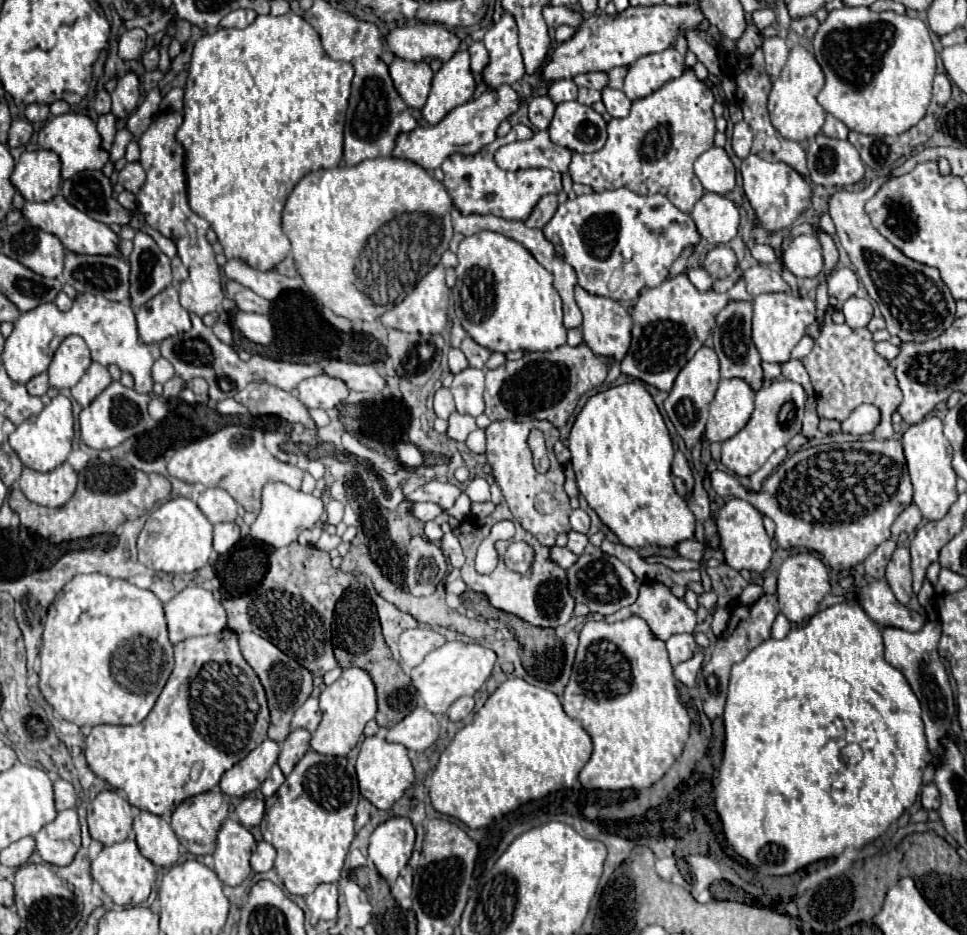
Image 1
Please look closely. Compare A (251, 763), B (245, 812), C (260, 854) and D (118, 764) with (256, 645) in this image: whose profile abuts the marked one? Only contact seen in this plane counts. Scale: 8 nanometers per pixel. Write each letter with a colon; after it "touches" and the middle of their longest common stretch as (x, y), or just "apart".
A: touches (274, 740)
B: apart
C: apart
D: touches (258, 679)

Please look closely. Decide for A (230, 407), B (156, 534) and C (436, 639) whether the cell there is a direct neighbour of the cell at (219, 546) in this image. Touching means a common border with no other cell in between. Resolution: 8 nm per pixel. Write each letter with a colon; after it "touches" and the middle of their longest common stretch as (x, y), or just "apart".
A: apart
B: touches (211, 540)
C: apart

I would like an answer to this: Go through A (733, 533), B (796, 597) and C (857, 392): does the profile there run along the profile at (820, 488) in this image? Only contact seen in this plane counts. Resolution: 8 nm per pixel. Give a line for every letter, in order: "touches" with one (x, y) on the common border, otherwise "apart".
A: touches (746, 501)
B: touches (817, 554)
C: touches (883, 438)

